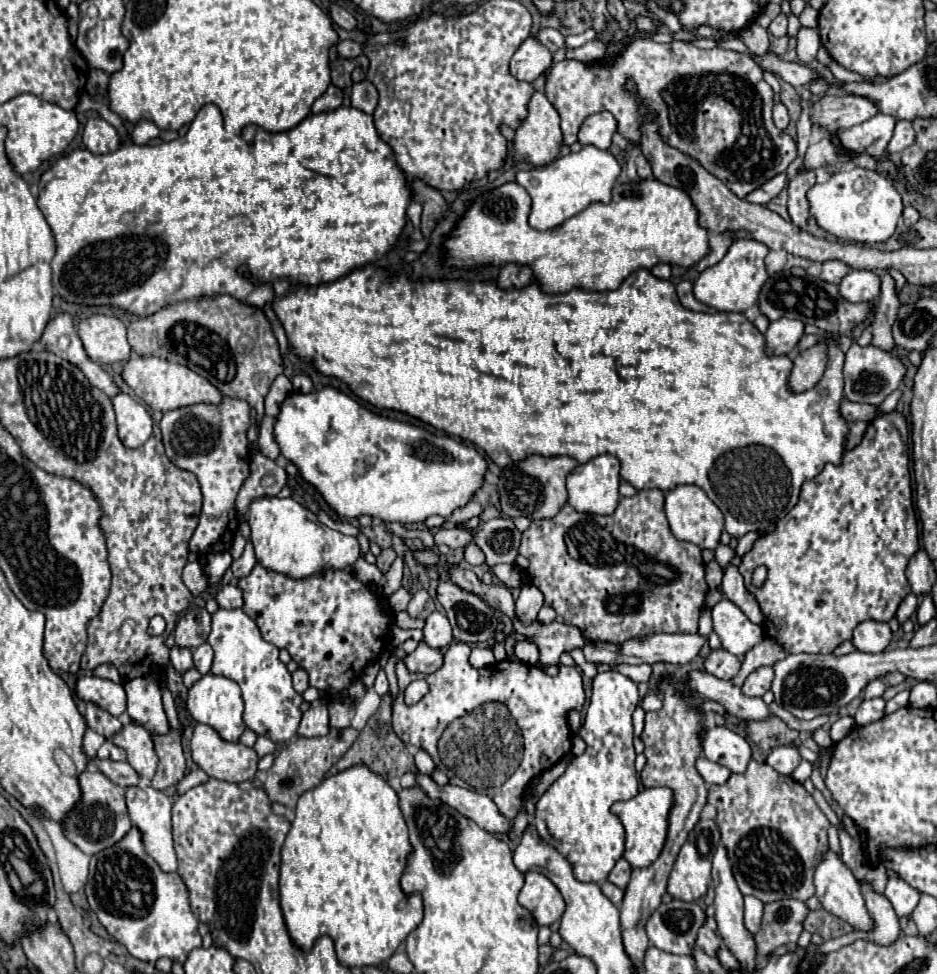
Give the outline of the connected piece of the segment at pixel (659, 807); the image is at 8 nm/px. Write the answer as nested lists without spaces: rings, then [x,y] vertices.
[[[658,786],[658,788],[642,788],[634,798],[626,800],[626,802],[616,802],[610,810],[612,814],[616,814],[626,830],[626,852],[624,858],[630,862],[630,866],[634,868],[646,868],[648,864],[652,864],[662,848],[664,848],[664,840],[666,840],[666,832],[668,832],[668,812],[672,808],[672,790]]]

